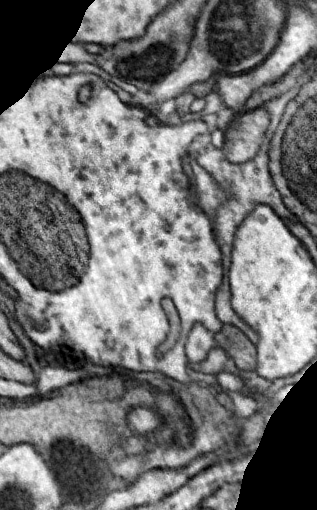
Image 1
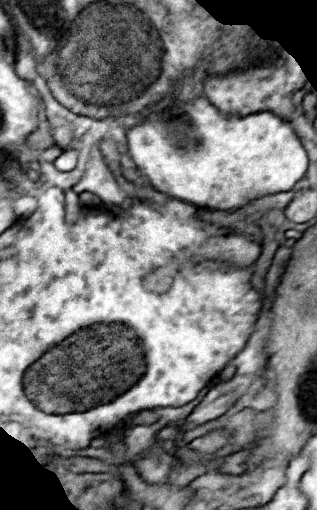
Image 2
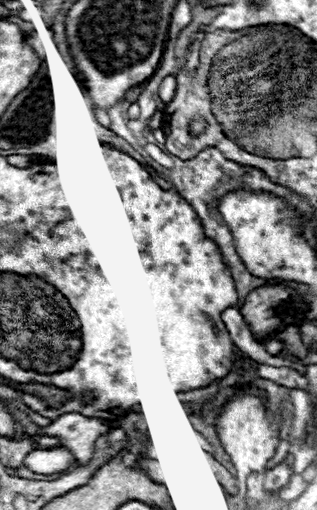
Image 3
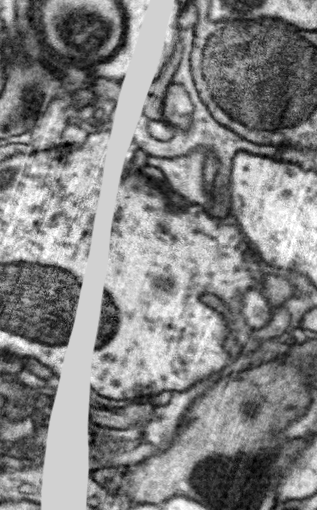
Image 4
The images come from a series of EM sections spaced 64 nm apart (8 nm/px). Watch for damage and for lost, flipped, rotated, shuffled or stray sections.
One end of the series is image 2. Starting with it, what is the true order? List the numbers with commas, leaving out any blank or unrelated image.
2, 4, 1, 3

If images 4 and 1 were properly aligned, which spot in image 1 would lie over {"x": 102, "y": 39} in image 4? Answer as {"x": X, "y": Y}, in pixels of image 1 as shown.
{"x": 242, "y": 52}

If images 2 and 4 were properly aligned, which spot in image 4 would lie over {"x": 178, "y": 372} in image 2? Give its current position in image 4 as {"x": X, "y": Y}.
{"x": 124, "y": 368}

